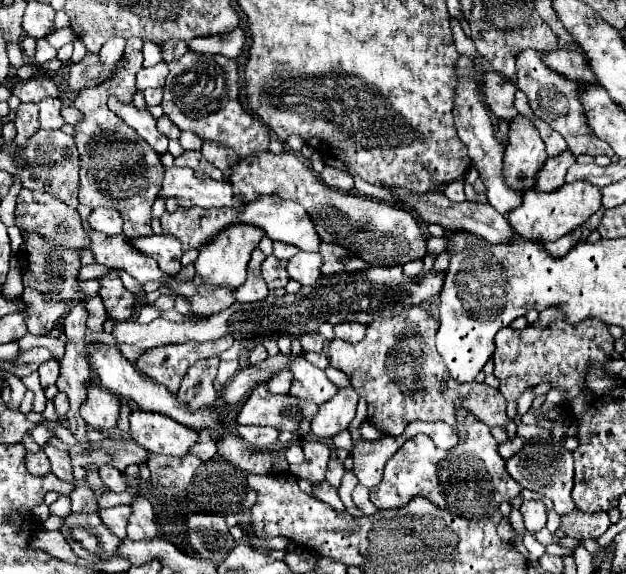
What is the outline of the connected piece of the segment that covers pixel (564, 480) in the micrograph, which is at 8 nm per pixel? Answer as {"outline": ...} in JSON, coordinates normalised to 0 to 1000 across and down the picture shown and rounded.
{"outline":[[[883,761],[842,765],[835,782],[807,803],[807,814],[810,814],[813,828],[819,834],[826,834],[826,841],[835,852],[848,852],[848,855],[858,855],[858,859],[877,866],[887,880],[890,897],[903,897],[903,894],[919,887],[919,876],[912,873],[915,789],[906,786],[903,779],[896,779],[896,775],[899,775],[899,765],[883,765]]]}

